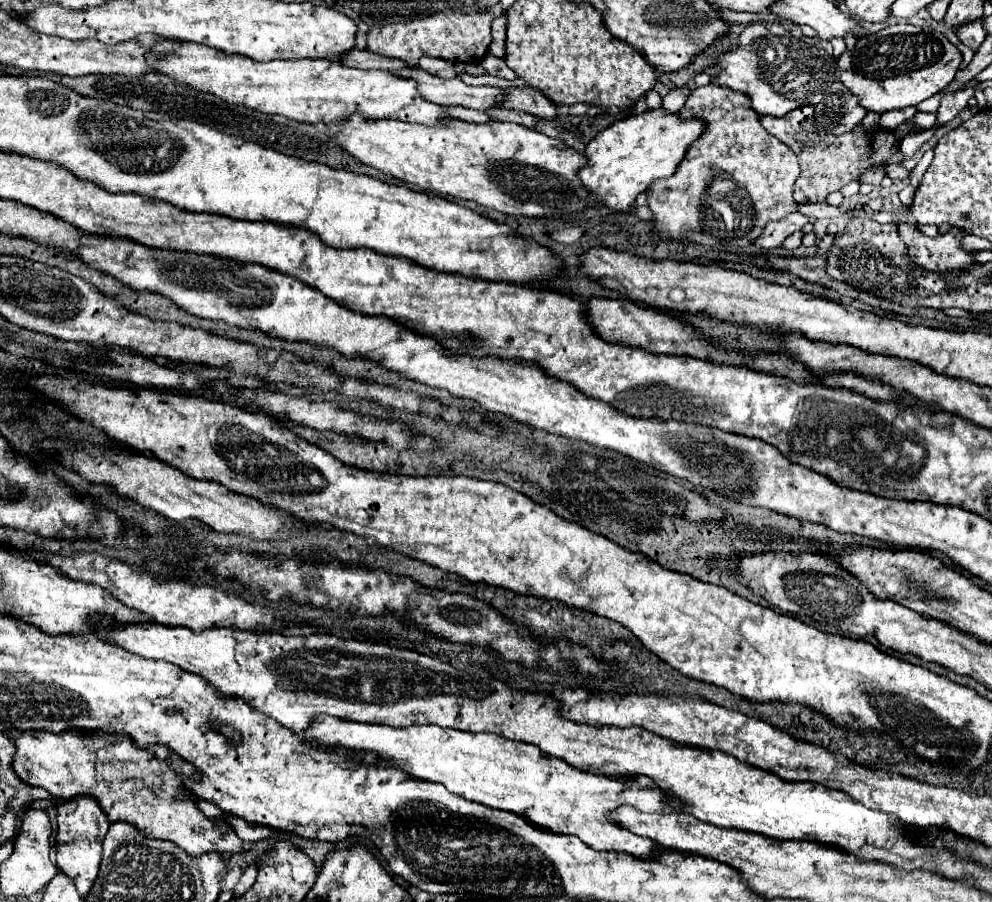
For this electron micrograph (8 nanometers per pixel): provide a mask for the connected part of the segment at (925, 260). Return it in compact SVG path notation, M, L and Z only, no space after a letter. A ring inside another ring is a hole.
M899 222L897 230L907 246L907 254L923 270L949 272L963 270L975 264L973 254L965 252L961 246L961 238L965 236L965 232L959 232L959 228L951 228L947 234L939 234L935 238L921 234L917 226L909 222Z

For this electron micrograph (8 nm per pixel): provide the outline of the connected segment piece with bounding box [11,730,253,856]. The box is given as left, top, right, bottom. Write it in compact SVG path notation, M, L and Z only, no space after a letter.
M11 730L11 734L17 742L15 772L29 786L45 788L61 800L91 796L111 822L129 822L145 838L169 840L189 856L203 856L207 852L231 856L253 848L237 838L233 826L225 818L209 820L197 808L195 800L185 794L187 788L183 780L199 774L191 764L177 760L177 756L165 746L139 750L127 736L111 736L105 732L65 730L61 734L51 734Z

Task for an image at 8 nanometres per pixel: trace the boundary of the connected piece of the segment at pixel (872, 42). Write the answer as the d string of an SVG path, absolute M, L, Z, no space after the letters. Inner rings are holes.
M897 24L877 34L861 38L853 50L845 50L837 62L839 80L859 96L863 108L873 112L917 106L925 98L941 92L959 70L963 56L941 32L925 32L919 26Z

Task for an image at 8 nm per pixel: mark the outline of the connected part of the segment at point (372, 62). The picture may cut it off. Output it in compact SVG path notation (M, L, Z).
M351 50L351 52L345 54L345 58L341 62L345 66L363 68L363 70L399 70L399 68L409 68L399 58L379 56L379 54L373 54L369 50Z

